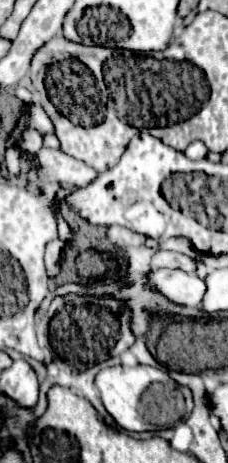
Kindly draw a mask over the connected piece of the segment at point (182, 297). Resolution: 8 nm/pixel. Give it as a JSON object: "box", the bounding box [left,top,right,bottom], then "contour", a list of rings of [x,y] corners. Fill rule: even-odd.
{"box":[147,270,203,306],"contour":[[[153,270],[147,276],[147,286],[175,306],[199,306],[203,298],[203,280],[183,270]]]}

